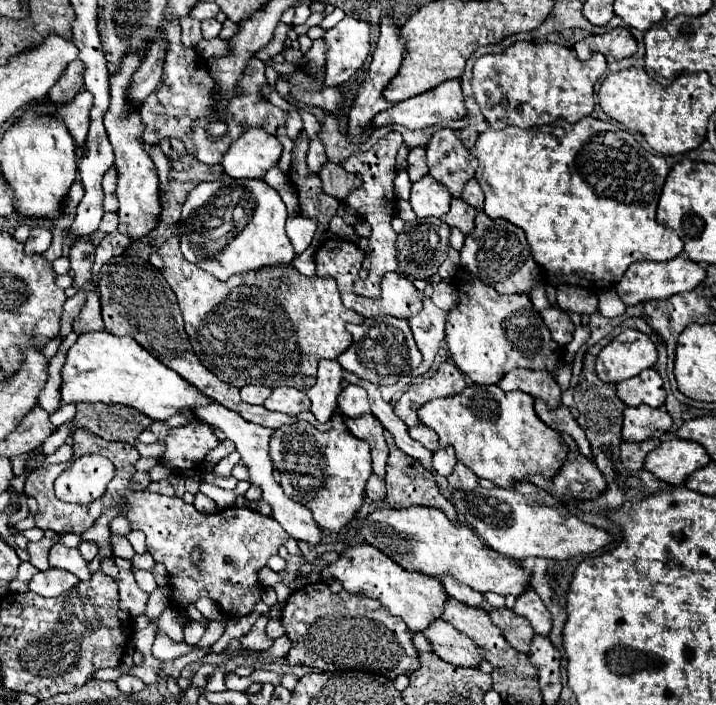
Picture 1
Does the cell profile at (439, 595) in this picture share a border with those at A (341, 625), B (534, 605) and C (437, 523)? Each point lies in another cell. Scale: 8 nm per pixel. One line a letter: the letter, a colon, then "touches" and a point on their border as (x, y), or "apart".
A: touches (382, 606)
B: apart
C: touches (400, 564)

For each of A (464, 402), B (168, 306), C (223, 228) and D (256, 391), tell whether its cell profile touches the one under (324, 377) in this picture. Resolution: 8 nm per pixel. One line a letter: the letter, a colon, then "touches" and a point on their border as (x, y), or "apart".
A: apart
B: touches (316, 419)
C: apart
D: apart

